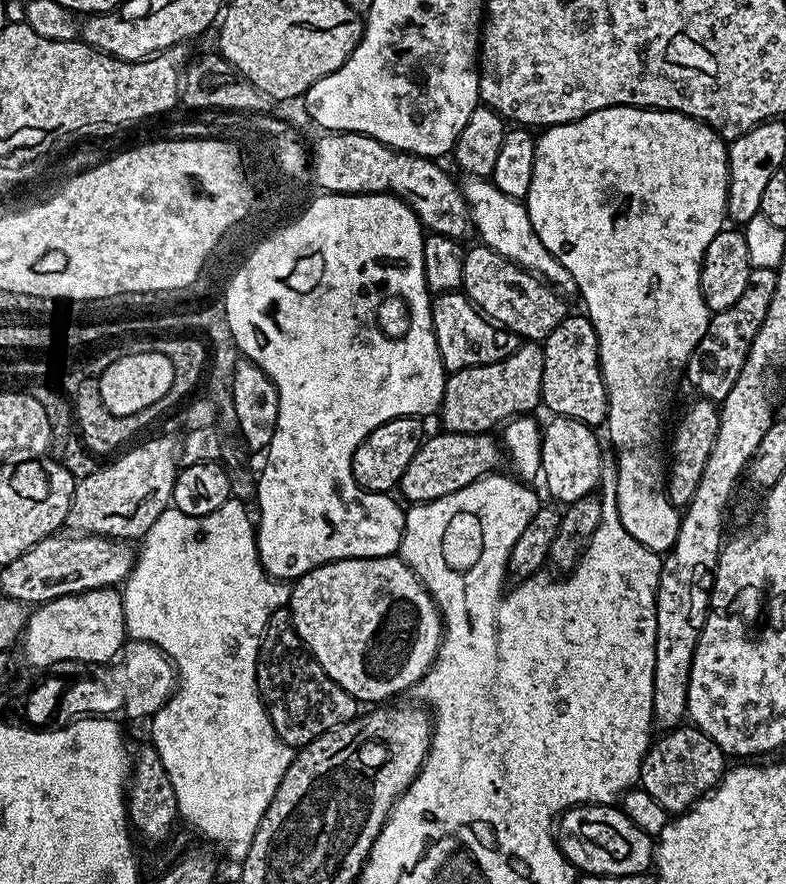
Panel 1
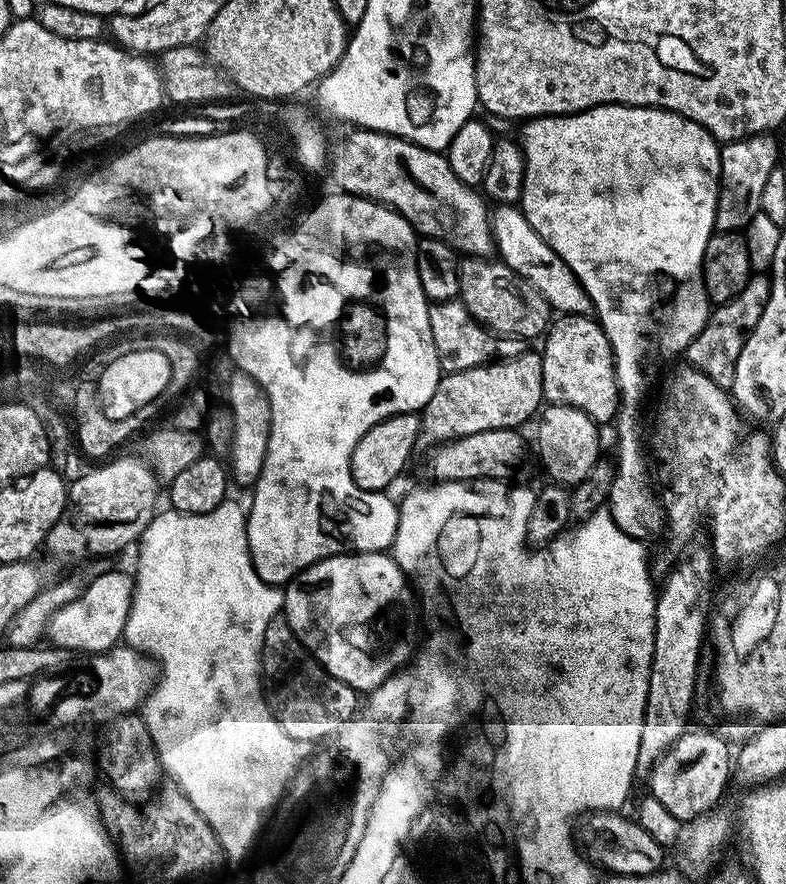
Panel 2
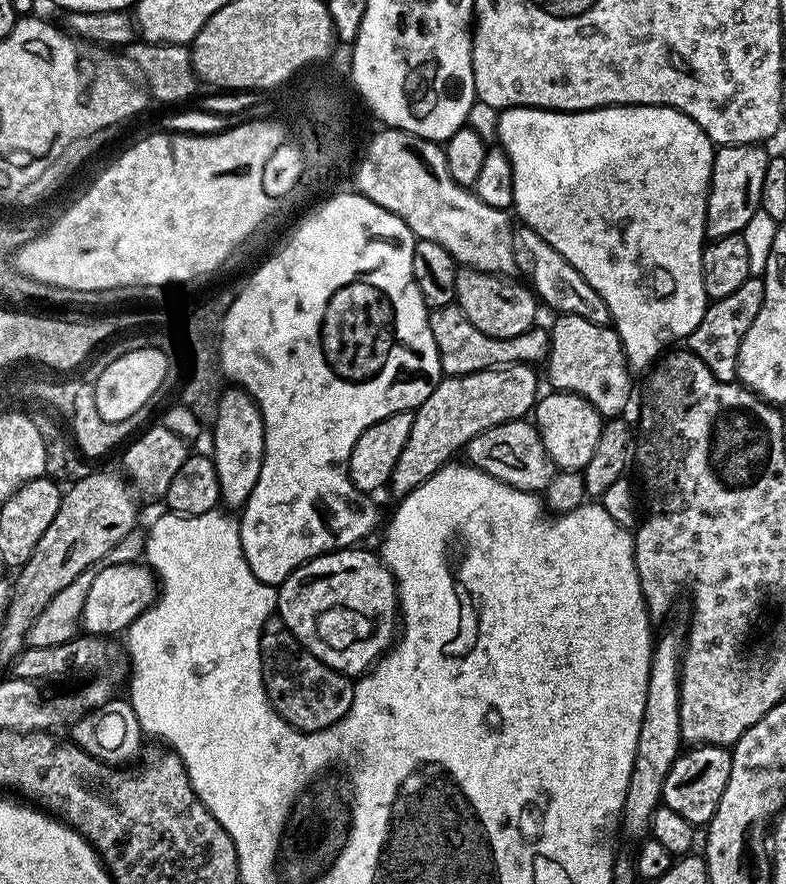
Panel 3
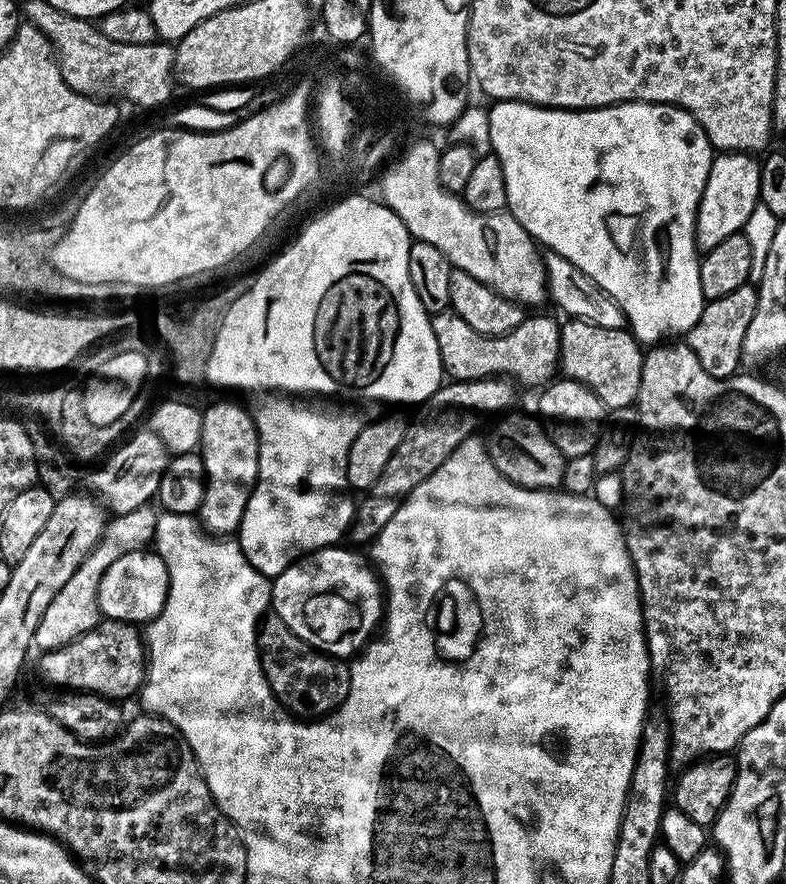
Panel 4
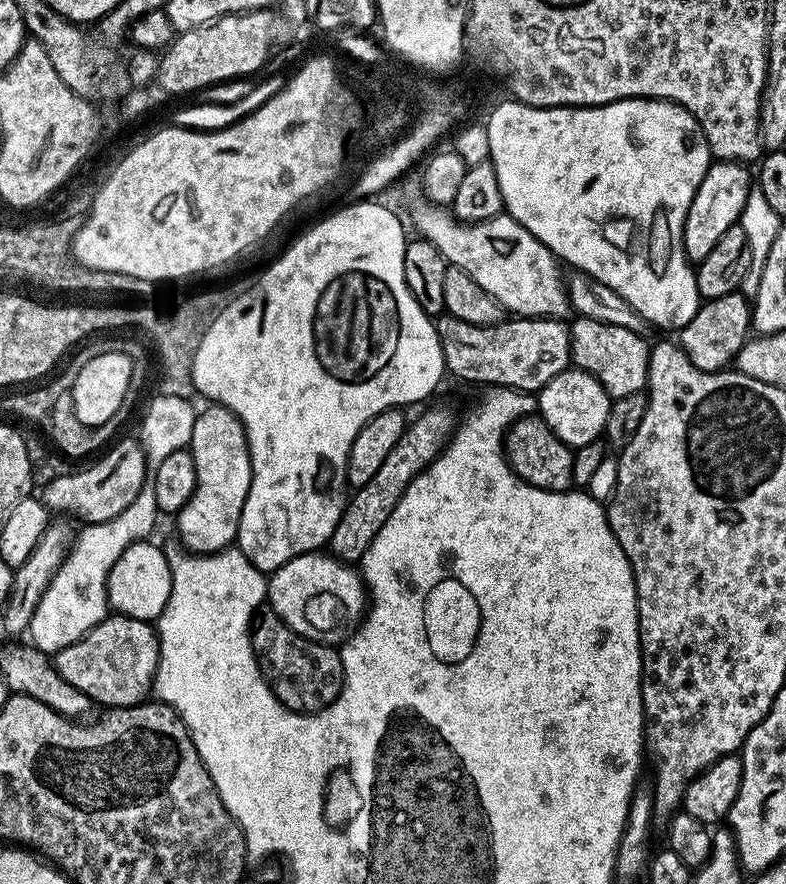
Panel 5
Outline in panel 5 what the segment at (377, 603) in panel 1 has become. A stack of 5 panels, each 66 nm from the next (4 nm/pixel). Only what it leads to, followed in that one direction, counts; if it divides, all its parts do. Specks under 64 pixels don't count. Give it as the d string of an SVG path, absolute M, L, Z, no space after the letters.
M323 551L296 556L271 573L267 582L266 600L271 611L278 613L299 636L319 640L321 644L343 645L360 627L366 615L363 575L353 565Z

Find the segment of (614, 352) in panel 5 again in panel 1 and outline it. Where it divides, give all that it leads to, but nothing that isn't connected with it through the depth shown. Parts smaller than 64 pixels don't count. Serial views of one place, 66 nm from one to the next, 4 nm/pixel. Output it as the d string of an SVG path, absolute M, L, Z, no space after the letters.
M579 315L565 316L542 342L544 365L540 399L552 416L574 418L589 426L603 425L608 418L608 391L600 369L600 339L587 315Z

